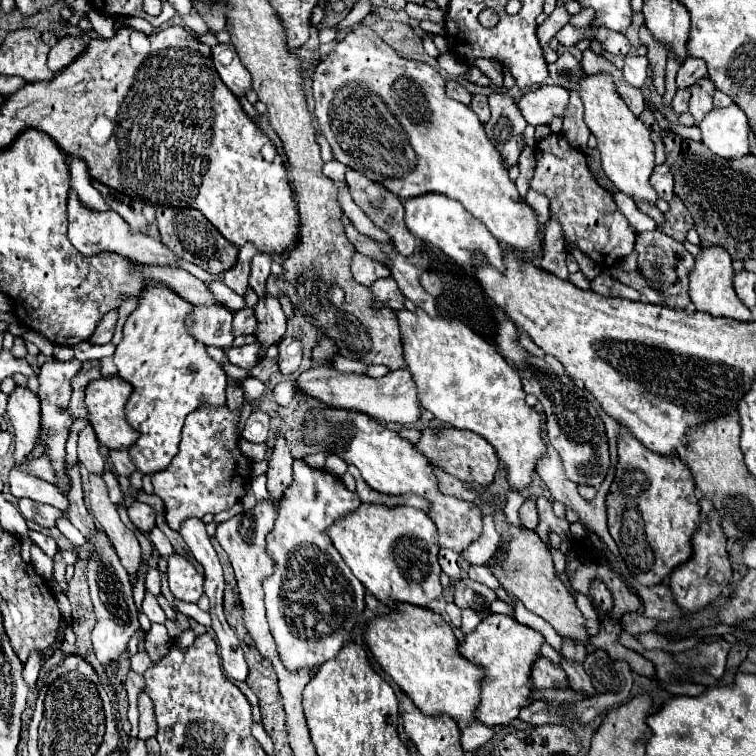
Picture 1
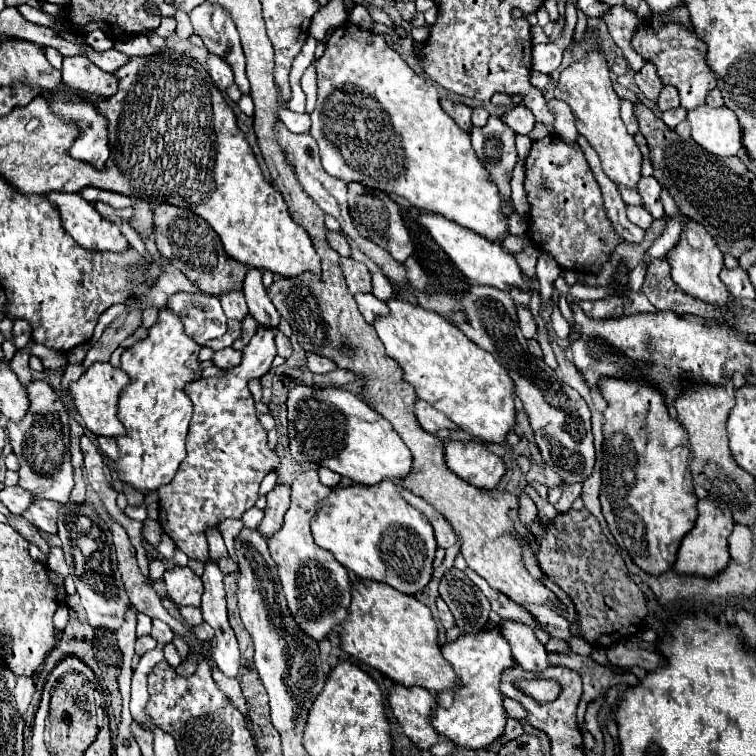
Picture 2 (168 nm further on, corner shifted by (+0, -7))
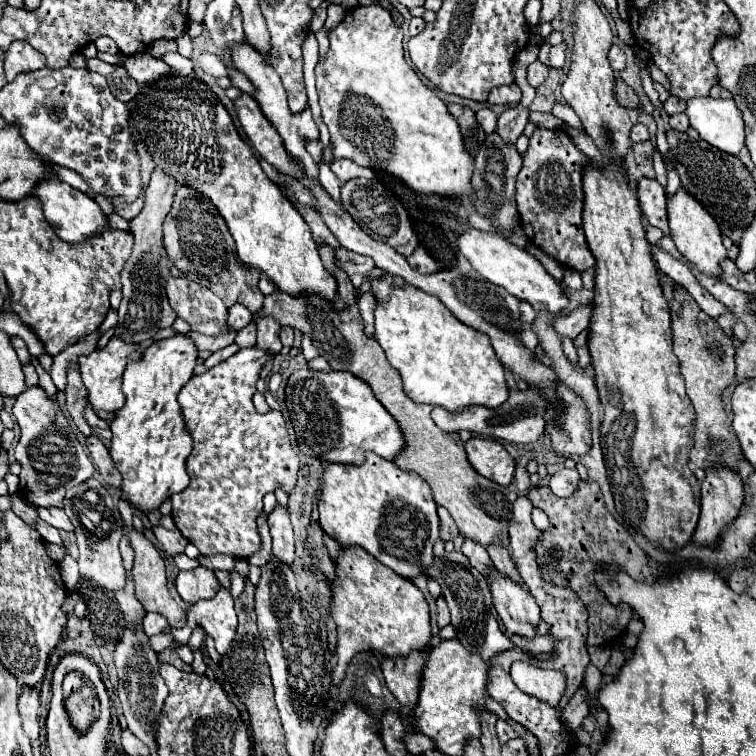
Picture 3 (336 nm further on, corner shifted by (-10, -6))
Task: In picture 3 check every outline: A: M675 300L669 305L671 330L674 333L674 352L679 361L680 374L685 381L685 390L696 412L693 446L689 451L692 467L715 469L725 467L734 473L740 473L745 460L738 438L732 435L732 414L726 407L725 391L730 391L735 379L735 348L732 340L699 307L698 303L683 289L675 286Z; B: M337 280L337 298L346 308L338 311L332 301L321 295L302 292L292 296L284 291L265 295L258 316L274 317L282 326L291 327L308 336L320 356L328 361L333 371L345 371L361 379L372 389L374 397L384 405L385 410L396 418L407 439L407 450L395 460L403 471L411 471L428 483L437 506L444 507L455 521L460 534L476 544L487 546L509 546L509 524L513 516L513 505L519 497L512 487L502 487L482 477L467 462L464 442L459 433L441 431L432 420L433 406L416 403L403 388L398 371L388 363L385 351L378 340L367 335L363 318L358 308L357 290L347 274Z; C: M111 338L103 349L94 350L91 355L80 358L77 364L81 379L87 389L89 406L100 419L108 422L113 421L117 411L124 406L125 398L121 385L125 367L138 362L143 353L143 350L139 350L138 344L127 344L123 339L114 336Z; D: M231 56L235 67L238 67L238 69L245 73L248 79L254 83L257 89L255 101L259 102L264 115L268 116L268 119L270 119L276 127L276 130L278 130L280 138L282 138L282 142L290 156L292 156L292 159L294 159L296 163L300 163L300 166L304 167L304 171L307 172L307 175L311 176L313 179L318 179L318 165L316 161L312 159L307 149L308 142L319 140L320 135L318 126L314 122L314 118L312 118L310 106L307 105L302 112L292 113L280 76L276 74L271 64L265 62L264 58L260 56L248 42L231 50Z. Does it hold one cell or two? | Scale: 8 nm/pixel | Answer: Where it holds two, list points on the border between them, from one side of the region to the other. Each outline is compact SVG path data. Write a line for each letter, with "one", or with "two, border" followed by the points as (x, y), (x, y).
A: one
B: one
C: one
D: one

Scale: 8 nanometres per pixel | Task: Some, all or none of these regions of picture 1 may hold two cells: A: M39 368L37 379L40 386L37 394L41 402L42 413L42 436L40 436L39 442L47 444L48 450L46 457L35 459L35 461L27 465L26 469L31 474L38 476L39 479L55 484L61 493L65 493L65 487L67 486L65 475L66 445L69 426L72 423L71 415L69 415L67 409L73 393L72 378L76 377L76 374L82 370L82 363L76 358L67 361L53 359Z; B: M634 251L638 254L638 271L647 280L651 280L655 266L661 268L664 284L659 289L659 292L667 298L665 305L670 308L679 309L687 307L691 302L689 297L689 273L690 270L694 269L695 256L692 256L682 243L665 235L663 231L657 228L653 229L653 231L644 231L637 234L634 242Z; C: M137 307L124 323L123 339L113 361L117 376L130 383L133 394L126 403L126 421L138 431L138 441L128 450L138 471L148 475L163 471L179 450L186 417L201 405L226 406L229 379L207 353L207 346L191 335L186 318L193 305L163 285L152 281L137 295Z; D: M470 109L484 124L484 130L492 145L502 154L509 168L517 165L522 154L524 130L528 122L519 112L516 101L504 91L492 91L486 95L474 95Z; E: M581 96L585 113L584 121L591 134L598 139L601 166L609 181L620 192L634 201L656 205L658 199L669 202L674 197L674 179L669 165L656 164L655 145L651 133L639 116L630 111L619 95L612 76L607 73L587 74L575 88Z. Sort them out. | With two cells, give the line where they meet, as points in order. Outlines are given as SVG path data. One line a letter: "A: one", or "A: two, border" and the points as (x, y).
A: two, border (46, 457), (53, 466), (55, 483)
B: one
C: one
D: two, border (487, 97), (490, 115), (484, 124)
E: two, border (656, 164), (650, 173), (649, 182), (661, 198)

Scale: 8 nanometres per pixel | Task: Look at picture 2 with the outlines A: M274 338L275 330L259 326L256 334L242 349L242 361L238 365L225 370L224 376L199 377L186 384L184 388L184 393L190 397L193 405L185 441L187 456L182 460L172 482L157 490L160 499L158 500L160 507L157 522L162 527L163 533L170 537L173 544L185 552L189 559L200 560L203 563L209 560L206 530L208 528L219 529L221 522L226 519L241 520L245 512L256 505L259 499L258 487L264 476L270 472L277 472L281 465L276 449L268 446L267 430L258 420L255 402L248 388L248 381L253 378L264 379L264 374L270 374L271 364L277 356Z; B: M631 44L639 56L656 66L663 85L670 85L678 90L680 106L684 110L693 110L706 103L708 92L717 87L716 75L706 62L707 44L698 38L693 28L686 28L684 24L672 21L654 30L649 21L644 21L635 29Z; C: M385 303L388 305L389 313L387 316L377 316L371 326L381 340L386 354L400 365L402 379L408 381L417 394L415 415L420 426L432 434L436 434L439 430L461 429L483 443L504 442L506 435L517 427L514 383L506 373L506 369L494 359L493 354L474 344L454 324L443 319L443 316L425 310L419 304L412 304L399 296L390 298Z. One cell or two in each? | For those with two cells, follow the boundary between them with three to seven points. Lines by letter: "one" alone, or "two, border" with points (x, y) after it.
A: one
B: one
C: two, border (417, 399), (426, 401), (441, 411), (460, 428)

